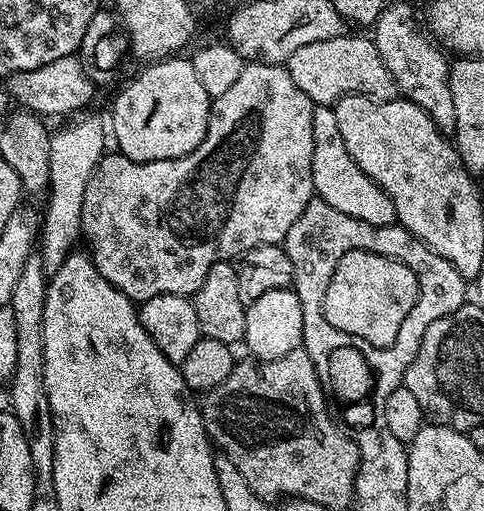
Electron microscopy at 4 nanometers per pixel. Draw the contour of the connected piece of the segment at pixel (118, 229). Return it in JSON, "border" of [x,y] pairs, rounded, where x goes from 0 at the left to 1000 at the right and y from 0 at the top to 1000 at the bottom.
{"border":[[[517,119],[494,141],[494,157],[461,180],[461,188],[438,194],[432,211],[432,241],[424,272],[386,305],[353,313],[320,313],[318,317],[281,317],[248,297],[219,299],[207,325],[188,344],[180,360],[180,376],[171,376],[171,423],[167,425],[167,456],[174,472],[184,472],[180,495],[192,507],[196,524],[246,571],[262,577],[277,595],[312,587],[312,579],[331,575],[380,575],[397,579],[428,548],[428,532],[448,513],[469,513],[496,507],[519,485],[529,481],[570,481],[587,476],[593,454],[601,454],[601,438],[626,423],[626,407],[651,384],[647,376],[647,346],[643,344],[643,305],[647,303],[647,268],[643,266],[643,227],[649,202],[634,180],[618,180],[618,164],[601,157],[601,141],[587,127],[568,121]]]}

